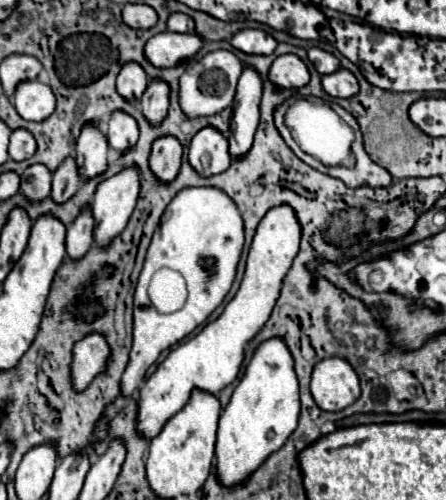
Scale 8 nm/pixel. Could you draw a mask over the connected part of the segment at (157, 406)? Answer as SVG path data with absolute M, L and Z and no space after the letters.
M279 204L263 216L261 224L257 226L247 256L247 270L235 298L225 306L217 320L209 322L199 334L173 348L169 356L157 366L155 374L141 386L137 428L145 438L153 438L161 432L163 424L187 404L193 388L219 394L237 378L239 366L243 362L243 348L267 322L279 298L281 280L285 278L291 262L299 252L299 242L301 224L297 224L297 216L289 204Z

